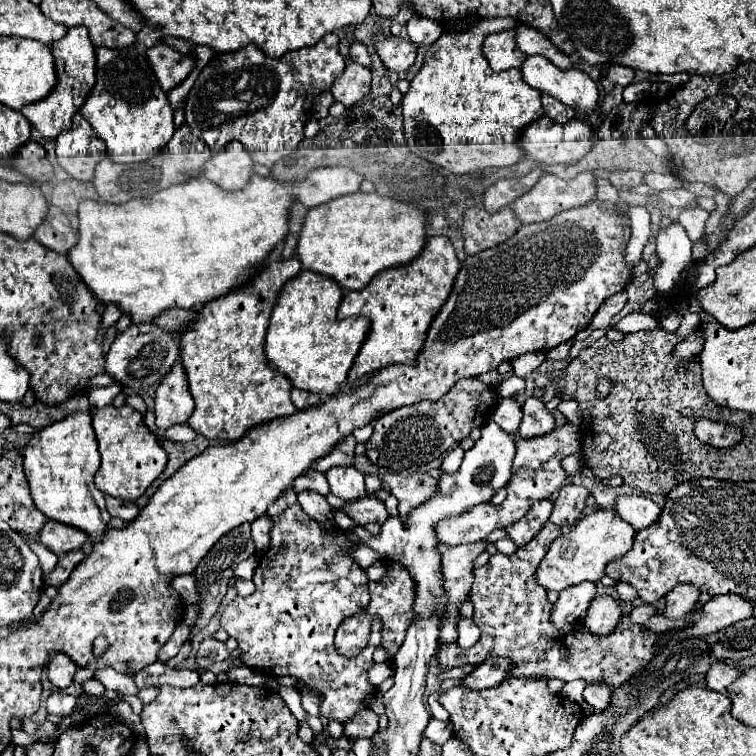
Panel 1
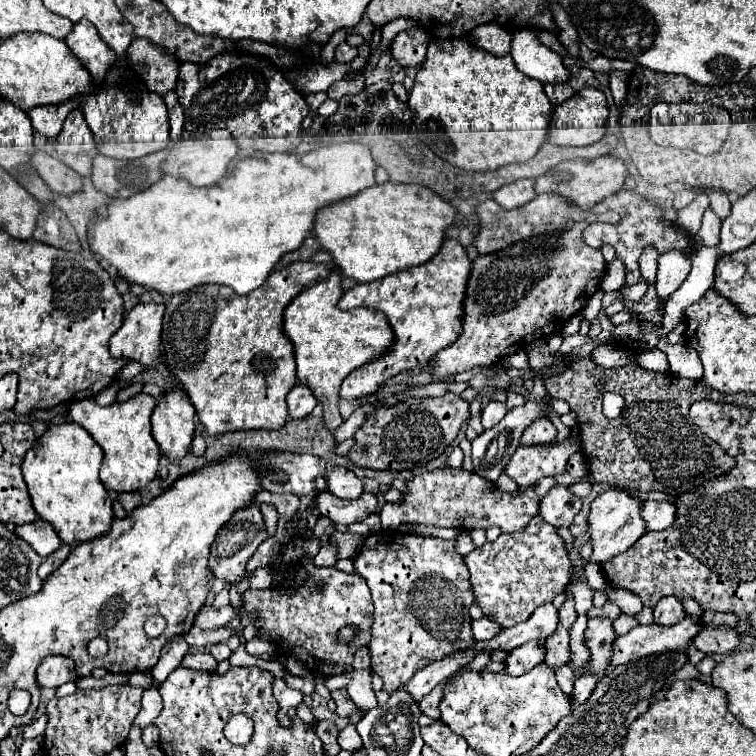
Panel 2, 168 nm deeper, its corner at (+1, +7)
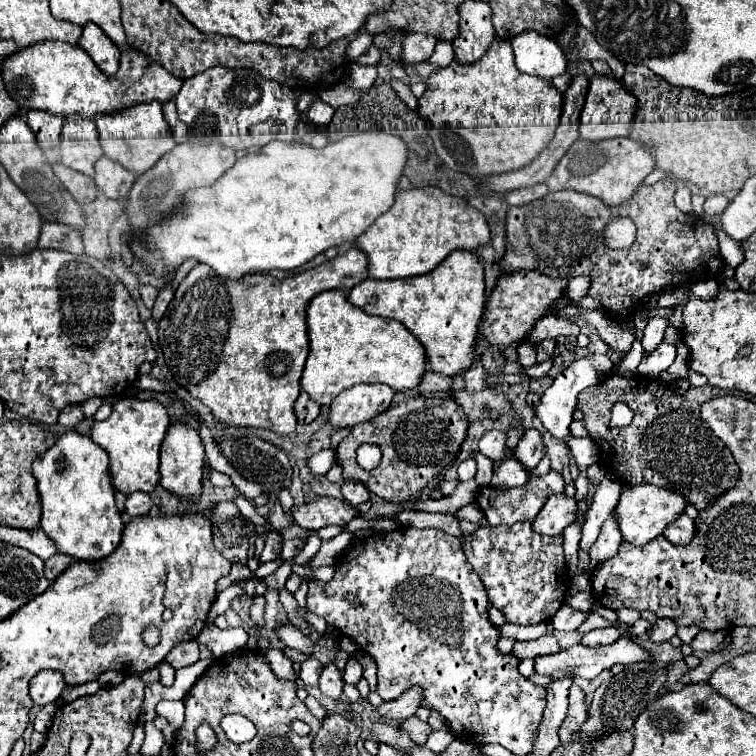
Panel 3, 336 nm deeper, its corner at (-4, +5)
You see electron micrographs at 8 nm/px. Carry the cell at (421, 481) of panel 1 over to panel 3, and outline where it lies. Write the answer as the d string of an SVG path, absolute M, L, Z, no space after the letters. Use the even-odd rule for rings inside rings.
M549 470L545 476L537 476L537 478L531 476L527 480L527 484L521 488L509 488L509 490L497 490L497 488L489 488L489 486L479 488L475 500L491 526L497 526L497 524L513 526L515 522L531 522L543 508L545 500L555 492L563 492L563 488L565 488L563 476L555 470Z

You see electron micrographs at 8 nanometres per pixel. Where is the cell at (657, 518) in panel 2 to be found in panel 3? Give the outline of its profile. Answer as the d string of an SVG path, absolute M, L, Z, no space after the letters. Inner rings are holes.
M683 514L681 518L677 518L675 522L671 522L671 524L667 526L667 530L663 532L663 536L665 536L671 544L687 544L687 542L691 542L691 538L693 538L693 534L695 534L693 524L695 524L695 522L693 522L687 514Z

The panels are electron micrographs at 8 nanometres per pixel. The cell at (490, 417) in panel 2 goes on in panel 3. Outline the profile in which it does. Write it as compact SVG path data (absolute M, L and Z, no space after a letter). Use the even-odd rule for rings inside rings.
M489 430L481 440L479 440L479 450L481 454L485 454L489 460L493 460L495 464L503 462L505 460L505 452L507 452L507 446L505 446L505 434L499 432L499 430Z

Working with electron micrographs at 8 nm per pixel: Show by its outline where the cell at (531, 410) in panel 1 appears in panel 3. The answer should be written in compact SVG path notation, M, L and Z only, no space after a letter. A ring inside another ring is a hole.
M535 428L525 430L513 450L513 456L515 456L515 460L521 462L523 468L527 468L531 472L539 464L539 460L545 456L545 446L543 446L541 434Z

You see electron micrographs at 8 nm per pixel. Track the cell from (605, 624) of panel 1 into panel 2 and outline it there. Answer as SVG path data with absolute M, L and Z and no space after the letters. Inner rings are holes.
M596 616L588 620L588 628L586 628L586 642L592 650L592 660L588 666L588 672L604 678L606 672L610 670L610 648L616 640L616 632L612 626L610 618L604 616Z

